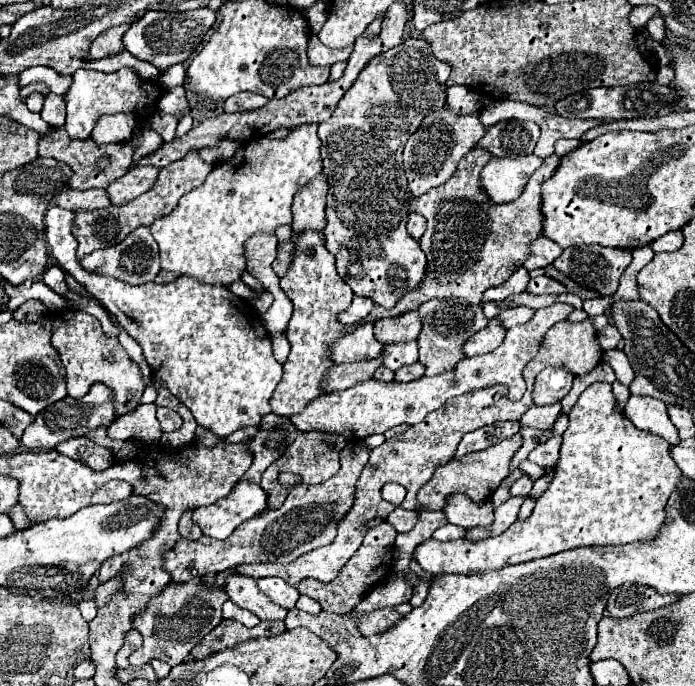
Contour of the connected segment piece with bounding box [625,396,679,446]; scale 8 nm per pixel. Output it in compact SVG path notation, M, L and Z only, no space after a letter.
M631 396L629 404L625 408L625 416L637 424L643 430L649 430L653 434L663 436L671 446L675 446L679 442L679 436L675 432L675 426L671 424L669 416L667 416L667 406L659 400L653 398L643 398L643 396Z

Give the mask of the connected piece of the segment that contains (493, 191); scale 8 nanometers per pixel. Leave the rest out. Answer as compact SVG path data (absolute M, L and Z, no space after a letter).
M535 154L519 158L491 158L481 172L481 188L495 204L507 204L521 196L531 174L543 164Z

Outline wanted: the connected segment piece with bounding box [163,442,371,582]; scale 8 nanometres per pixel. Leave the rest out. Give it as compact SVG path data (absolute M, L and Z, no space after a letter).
M349 442L339 454L339 472L323 484L293 486L293 476L281 474L279 482L291 486L291 492L279 508L267 510L253 520L247 520L227 540L211 540L211 536L201 536L199 540L179 538L175 546L163 554L165 572L169 572L173 582L187 582L191 578L203 578L207 574L217 574L237 564L245 564L247 560L289 564L299 556L311 552L313 548L331 544L331 540L335 540L337 520L341 520L355 502L355 482L361 474L361 468L369 460L369 452L369 446L363 446L361 442Z

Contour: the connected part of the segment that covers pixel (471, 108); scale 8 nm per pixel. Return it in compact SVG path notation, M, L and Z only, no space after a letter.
M465 86L447 88L447 104L453 112L459 112L459 114L471 114L481 110L479 94L475 94L475 90Z

